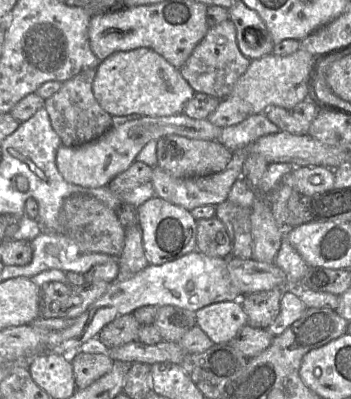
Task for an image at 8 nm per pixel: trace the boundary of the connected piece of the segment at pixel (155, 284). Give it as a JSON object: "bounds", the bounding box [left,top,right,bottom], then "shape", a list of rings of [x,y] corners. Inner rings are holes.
{"bounds":[45,250,239,357],"shape":[[[195,250],[172,262],[162,265],[149,265],[144,270],[130,276],[119,277],[110,283],[107,291],[85,312],[74,318],[74,324],[58,331],[52,331],[46,343],[45,353],[61,354],[71,357],[81,352],[80,347],[92,338],[98,338],[102,328],[115,318],[134,313],[143,306],[176,306],[192,311],[218,302],[239,300],[233,291],[227,259],[208,257]]]}

